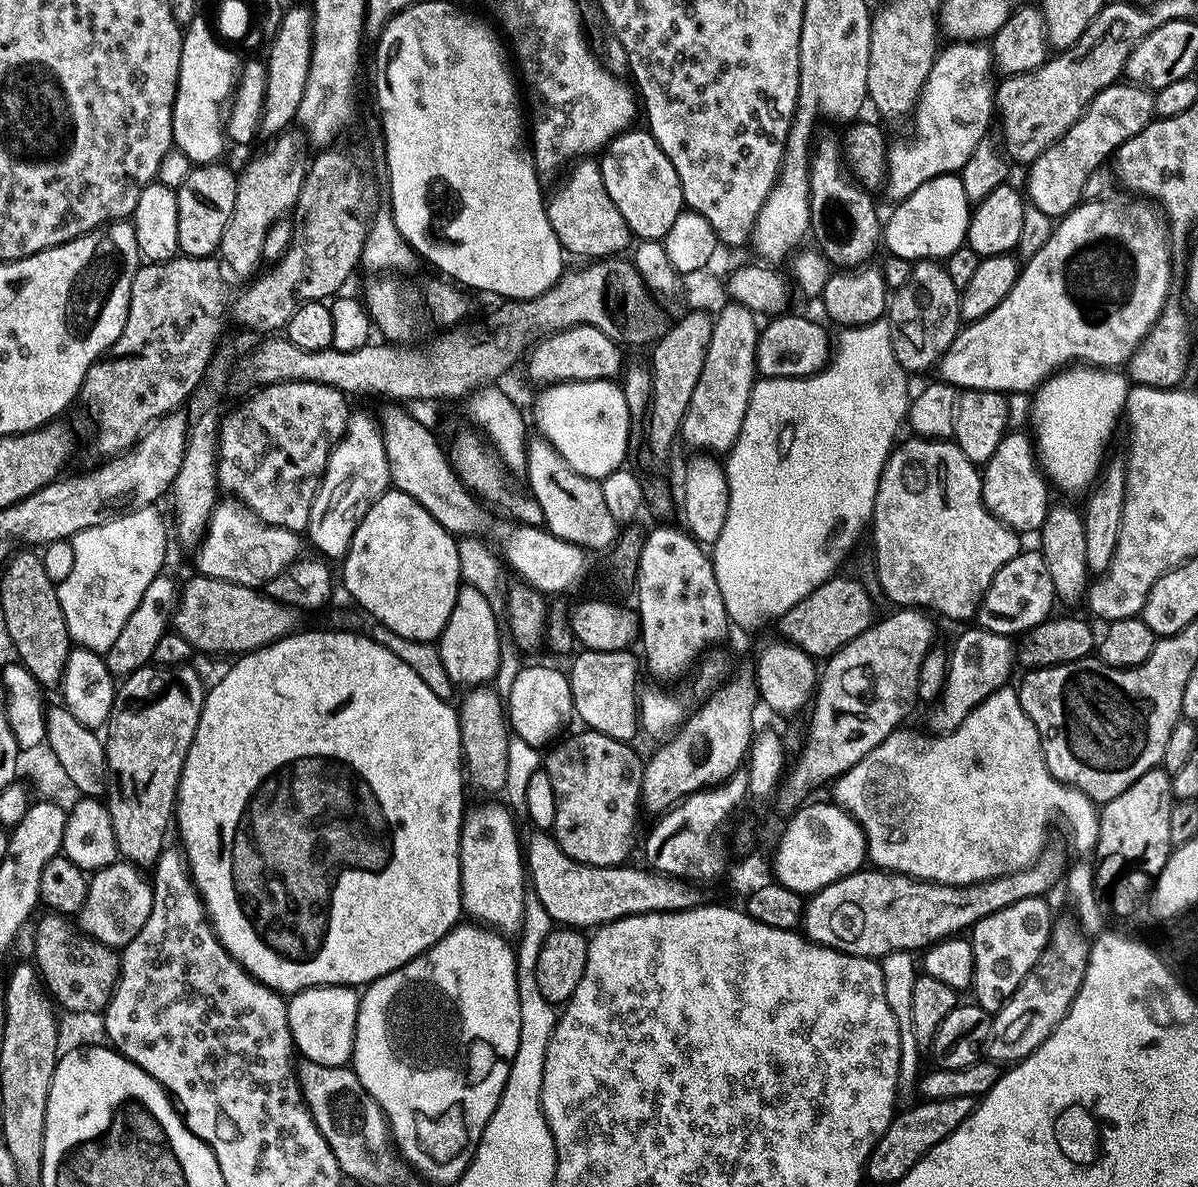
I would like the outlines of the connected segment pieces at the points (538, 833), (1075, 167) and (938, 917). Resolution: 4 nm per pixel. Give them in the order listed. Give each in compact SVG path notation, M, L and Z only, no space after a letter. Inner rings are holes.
M532 830L529 836L525 835L522 840L522 851L526 861L527 879L530 881L531 889L538 894L542 906L546 906L546 914L553 917L559 914L564 908L564 904L560 900L577 900L580 904L586 903L587 900L597 900L597 904L592 904L588 908L588 912L592 916L572 916L566 920L567 927L577 930L595 930L627 916L641 916L651 912L684 912L688 908L701 907L706 900L706 897L695 888L695 883L679 880L676 876L664 876L662 873L649 870L647 867L644 867L645 869L628 868L629 866L595 868L589 864L578 862L562 851L556 842L555 835L544 830Z
M1117 82L1104 88L1088 103L1074 126L1054 146L1050 146L1027 169L1027 199L1044 216L1063 218L1081 203L1084 187L1092 171L1111 157L1121 144L1138 134L1154 119L1153 93L1131 82ZM1032 199L1032 200L1031 200Z
M1051 848L1041 852L1038 859L1027 868L1019 868L1016 872L998 876L982 884L967 886L934 884L931 880L913 880L911 876L901 876L898 872L887 870L871 870L872 872L861 870L843 876L838 882L807 897L802 917L803 935L814 944L821 944L823 948L833 948L835 952L844 952L847 956L883 958L891 952L915 953L916 948L927 949L941 938L963 933L982 918L1014 902L1022 902L1022 898L1047 897L1048 891L1056 883L1059 885L1065 879L1066 873L1066 860L1064 862L1063 854L1058 849Z

